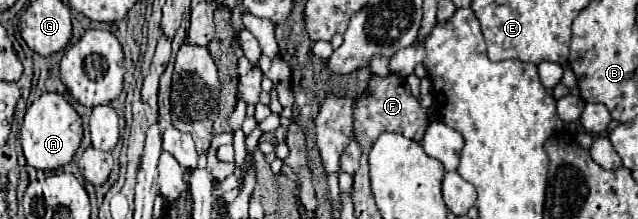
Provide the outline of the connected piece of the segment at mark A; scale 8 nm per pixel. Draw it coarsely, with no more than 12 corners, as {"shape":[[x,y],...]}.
{"shape":[[59,93],[27,107],[21,145],[37,171],[65,167],[81,117]]}

